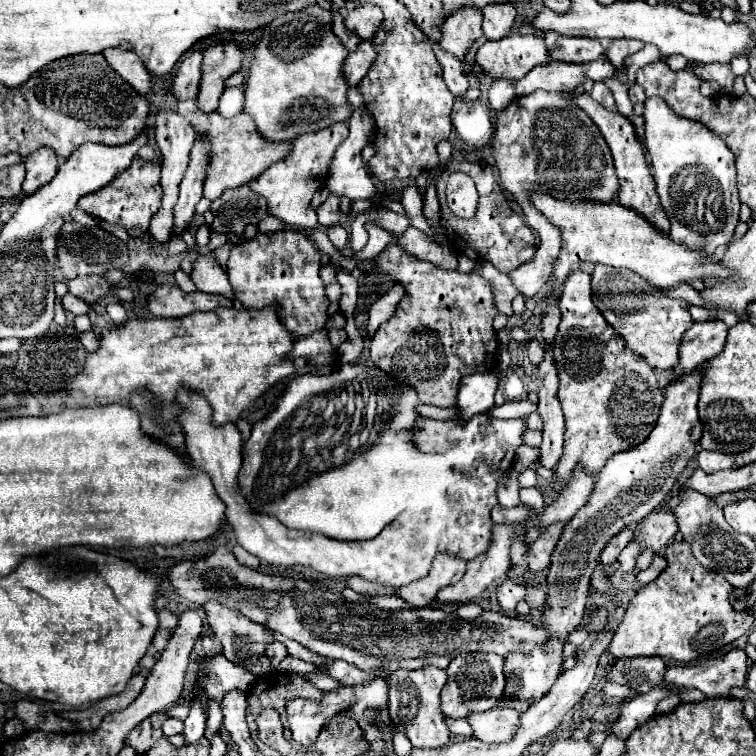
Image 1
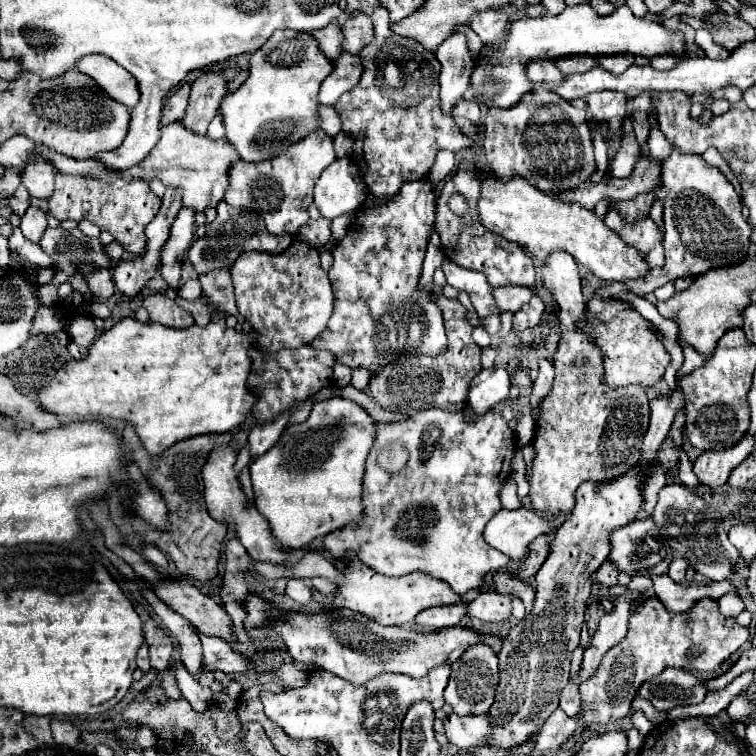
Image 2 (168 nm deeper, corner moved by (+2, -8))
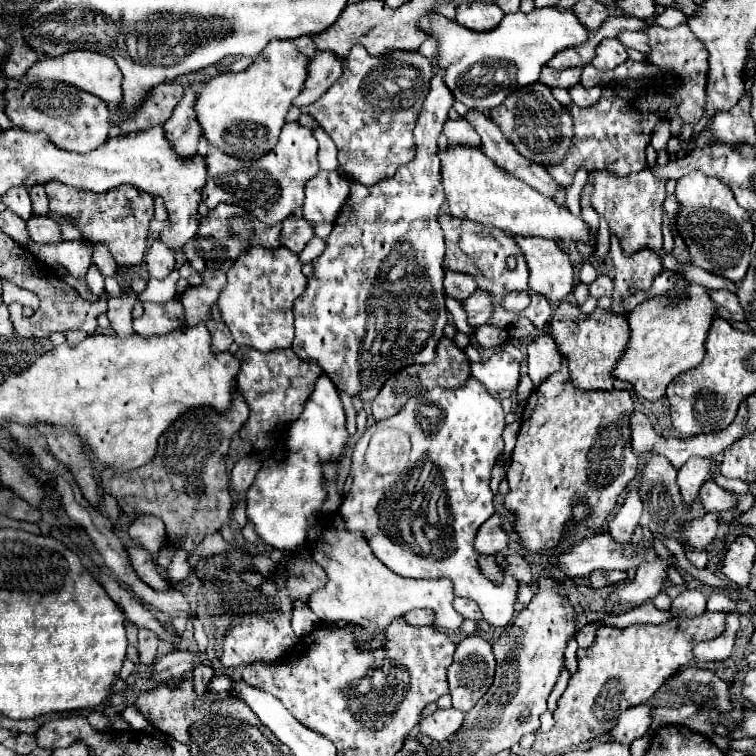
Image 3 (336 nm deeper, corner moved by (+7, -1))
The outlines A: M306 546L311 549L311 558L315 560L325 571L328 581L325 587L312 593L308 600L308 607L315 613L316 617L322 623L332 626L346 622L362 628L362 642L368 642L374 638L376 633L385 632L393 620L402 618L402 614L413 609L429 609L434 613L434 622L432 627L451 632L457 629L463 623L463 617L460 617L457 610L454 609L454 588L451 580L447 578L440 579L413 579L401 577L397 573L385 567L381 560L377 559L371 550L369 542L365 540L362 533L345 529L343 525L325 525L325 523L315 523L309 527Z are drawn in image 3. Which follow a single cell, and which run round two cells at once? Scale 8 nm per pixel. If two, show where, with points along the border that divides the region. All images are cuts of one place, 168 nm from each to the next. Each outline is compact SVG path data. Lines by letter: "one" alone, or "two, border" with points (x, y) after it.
A: one

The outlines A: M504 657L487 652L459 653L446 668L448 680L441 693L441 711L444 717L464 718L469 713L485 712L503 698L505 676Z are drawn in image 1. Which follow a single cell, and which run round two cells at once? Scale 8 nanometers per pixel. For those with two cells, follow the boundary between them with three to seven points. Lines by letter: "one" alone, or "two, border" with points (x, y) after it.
A: one

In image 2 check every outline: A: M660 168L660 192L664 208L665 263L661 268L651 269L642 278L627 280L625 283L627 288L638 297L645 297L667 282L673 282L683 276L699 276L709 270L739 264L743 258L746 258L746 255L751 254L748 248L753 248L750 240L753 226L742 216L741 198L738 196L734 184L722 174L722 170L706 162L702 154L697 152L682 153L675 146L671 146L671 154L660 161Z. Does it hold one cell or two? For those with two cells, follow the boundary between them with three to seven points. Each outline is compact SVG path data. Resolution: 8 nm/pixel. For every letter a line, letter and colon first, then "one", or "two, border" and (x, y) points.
A: one

